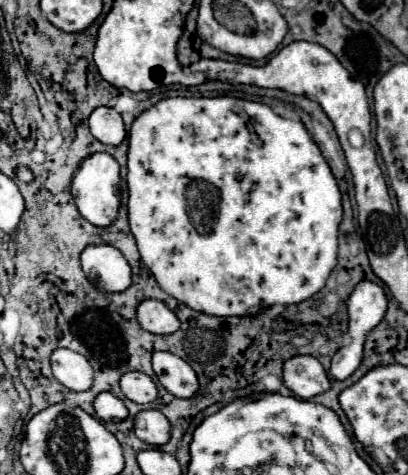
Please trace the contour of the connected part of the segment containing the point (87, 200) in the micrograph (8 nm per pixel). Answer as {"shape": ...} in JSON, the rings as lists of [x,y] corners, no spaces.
{"shape":[[[96,152],[92,156],[88,156],[80,168],[76,170],[76,176],[72,180],[72,196],[76,200],[76,206],[80,210],[80,214],[94,226],[98,228],[108,228],[116,216],[118,216],[118,208],[122,202],[122,192],[120,192],[120,166],[114,160],[114,156],[104,154],[104,152]]]}

